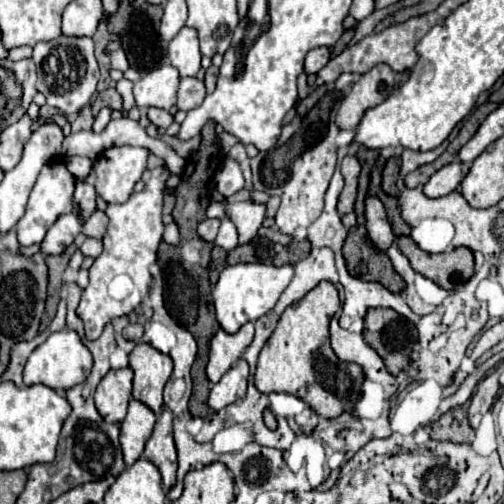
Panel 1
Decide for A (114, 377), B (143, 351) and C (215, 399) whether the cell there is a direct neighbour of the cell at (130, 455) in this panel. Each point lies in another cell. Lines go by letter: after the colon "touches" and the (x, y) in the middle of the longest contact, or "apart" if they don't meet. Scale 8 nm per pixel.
A: touches (126, 412)
B: touches (145, 405)
C: apart

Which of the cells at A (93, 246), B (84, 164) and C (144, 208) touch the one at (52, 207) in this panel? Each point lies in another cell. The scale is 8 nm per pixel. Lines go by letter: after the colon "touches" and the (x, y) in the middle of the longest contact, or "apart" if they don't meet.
A: apart
B: touches (67, 169)
C: apart

